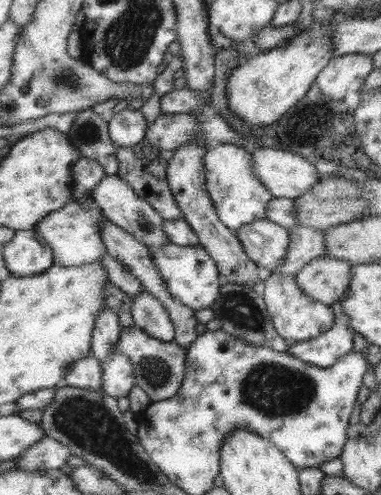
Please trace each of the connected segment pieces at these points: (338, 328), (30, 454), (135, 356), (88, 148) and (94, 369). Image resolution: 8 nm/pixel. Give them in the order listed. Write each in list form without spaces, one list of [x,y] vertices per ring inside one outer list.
[[[332,325],[330,330],[323,332],[309,341],[292,343],[286,353],[302,359],[306,363],[319,367],[332,366],[341,356],[354,348],[355,331],[348,325]]]
[[[44,437],[40,442],[28,446],[14,461],[21,470],[44,471],[45,469],[60,469],[72,458],[68,445],[54,439]]]
[[[122,326],[116,350],[130,357],[130,361],[134,365],[134,384],[142,387],[150,400],[166,400],[172,398],[178,392],[178,388],[180,388],[184,380],[184,370],[186,370],[185,347],[181,347],[173,340],[164,342],[157,338],[152,338],[152,336],[136,326]]]
[[[90,108],[77,114],[72,128],[67,133],[70,144],[74,145],[80,156],[97,160],[108,175],[118,174],[115,142],[110,139],[108,118]]]
[[[80,358],[70,364],[63,381],[82,390],[101,390],[102,363],[96,358]]]

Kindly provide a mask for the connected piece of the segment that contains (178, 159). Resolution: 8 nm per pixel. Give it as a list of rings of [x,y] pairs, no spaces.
[[[190,142],[172,150],[166,164],[166,181],[170,185],[172,197],[182,209],[182,220],[186,221],[194,230],[194,234],[198,235],[198,244],[202,245],[202,248],[206,249],[210,257],[216,261],[220,270],[220,282],[261,289],[265,277],[263,269],[246,255],[246,251],[242,250],[242,241],[236,237],[236,232],[220,221],[214,203],[206,190],[204,149],[206,147],[200,142]]]

